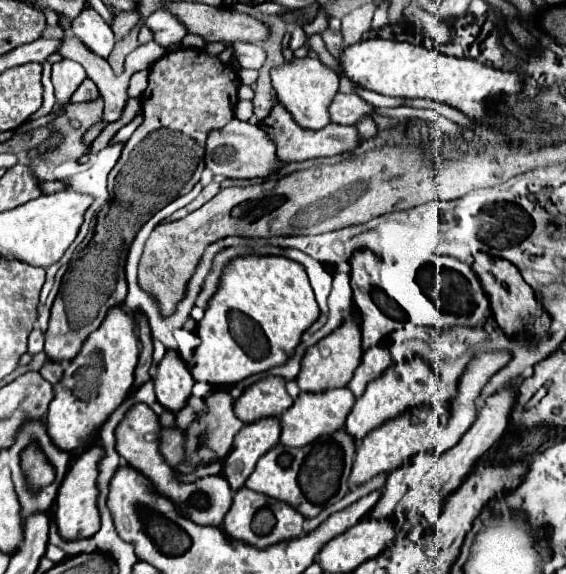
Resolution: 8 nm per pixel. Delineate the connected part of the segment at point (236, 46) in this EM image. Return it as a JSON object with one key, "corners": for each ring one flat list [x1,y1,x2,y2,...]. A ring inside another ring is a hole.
{"corners":[[235,41,235,43,227,43,227,47,233,49,233,57,237,59,239,67,259,69,263,65,263,61,265,61,265,51,255,43]]}

